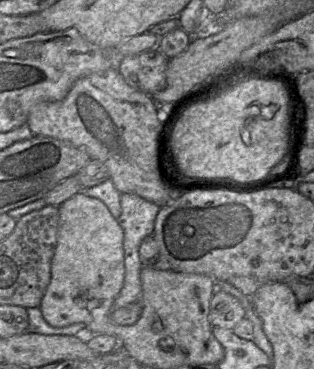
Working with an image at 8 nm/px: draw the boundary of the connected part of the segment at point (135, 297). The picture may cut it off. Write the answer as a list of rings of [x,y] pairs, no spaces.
[[[131,193],[121,194],[120,202],[121,215],[117,220],[124,232],[125,279],[124,285],[112,306],[112,312],[113,310],[117,310],[130,303],[138,301],[140,298],[142,290],[140,272],[144,264],[140,258],[139,247],[145,237],[153,234],[156,216],[160,209],[160,207],[155,203],[147,201],[138,195]]]

